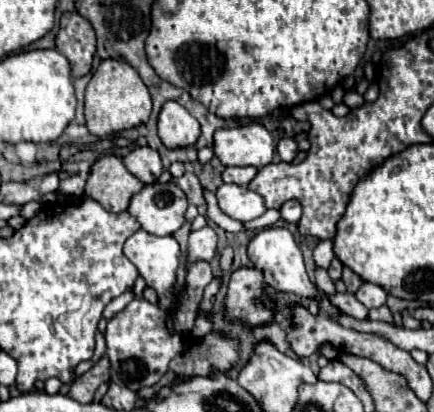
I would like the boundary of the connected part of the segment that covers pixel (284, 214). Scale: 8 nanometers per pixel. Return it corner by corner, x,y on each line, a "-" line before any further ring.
295,200
285,202
279,212
281,212
281,218
283,218
285,222
297,222
297,220
301,218
301,206
299,206
299,202
295,202

